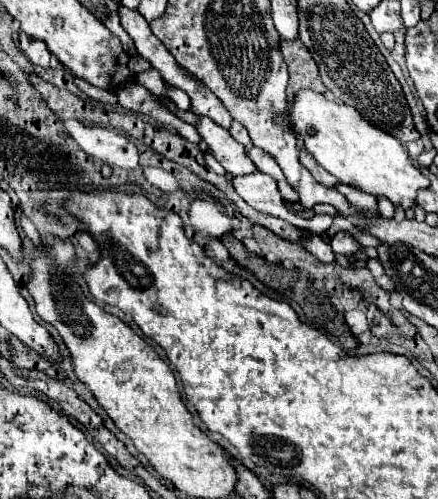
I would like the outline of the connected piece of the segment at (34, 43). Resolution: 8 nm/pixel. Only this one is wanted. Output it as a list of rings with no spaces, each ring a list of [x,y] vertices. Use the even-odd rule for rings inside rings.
[[[19,33],[19,43],[21,43],[21,51],[29,57],[31,63],[43,67],[43,69],[49,69],[49,59],[51,59],[51,53],[47,51],[45,43],[37,41],[37,39],[31,39],[29,35],[25,33]]]

